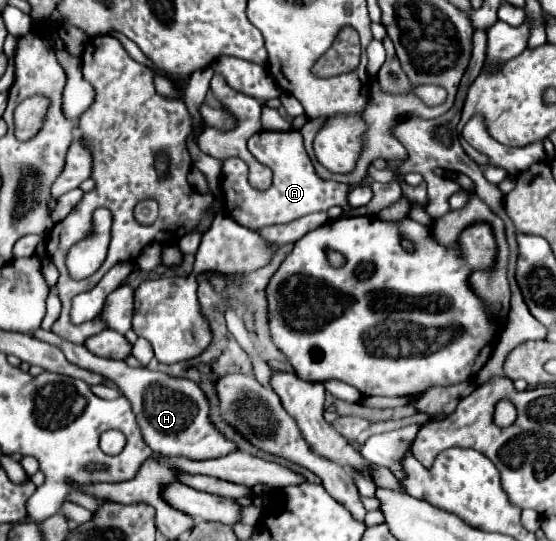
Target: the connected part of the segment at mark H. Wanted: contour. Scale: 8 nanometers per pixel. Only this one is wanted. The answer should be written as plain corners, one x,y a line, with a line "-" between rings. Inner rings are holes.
38,328
34,336
58,346
64,352
66,360
70,360
72,364
88,368
90,372
98,372
100,376
106,376
112,384
116,384
122,396
126,396
126,400
134,408
138,428
142,428
142,440
146,440
146,444
154,452
162,452
162,456
186,456
188,460
212,460
228,456
230,452
238,450
238,446
230,442
212,424
208,396
202,392
198,384
194,384
194,380
166,376
164,372
152,372
146,366
130,368
120,360
94,356
82,344
70,344
42,328

